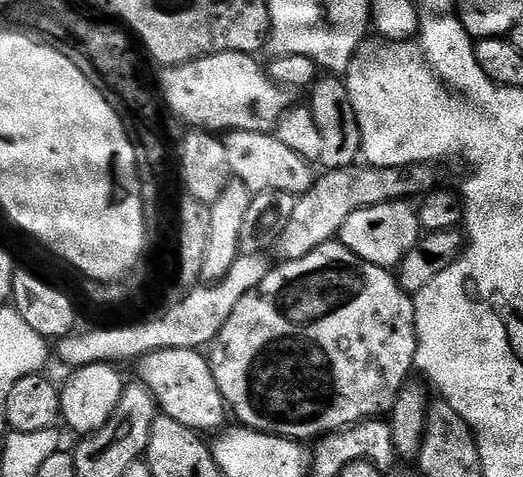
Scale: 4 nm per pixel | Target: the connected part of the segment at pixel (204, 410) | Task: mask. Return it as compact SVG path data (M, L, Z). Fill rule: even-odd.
M185 348L158 350L144 354L138 359L138 366L138 381L150 388L158 409L166 417L177 420L177 424L185 424L185 428L196 432L218 431L224 425L222 422L229 418L229 407L217 388L217 380L213 380L211 363L200 351Z

